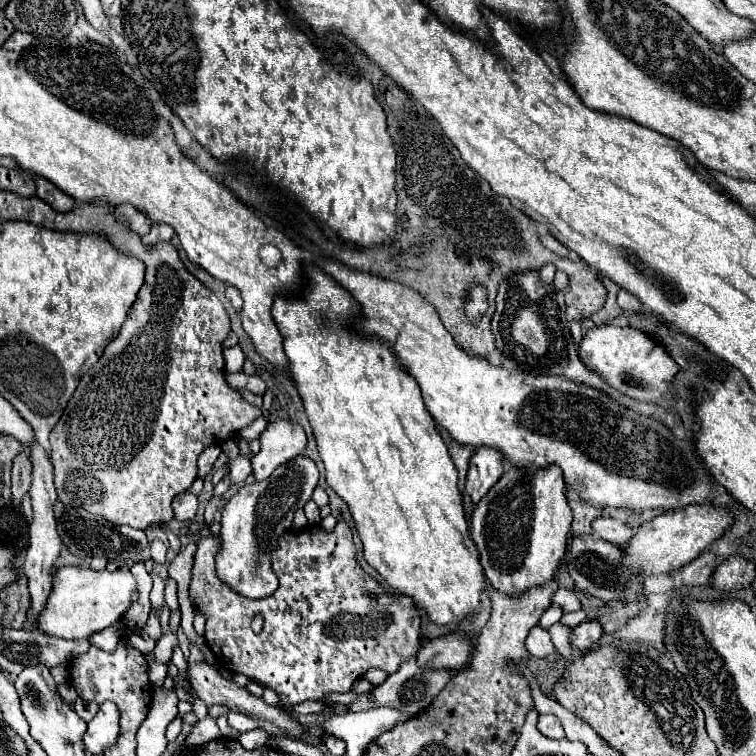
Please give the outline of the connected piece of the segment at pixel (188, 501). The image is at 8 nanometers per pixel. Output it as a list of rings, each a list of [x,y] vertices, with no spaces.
[[[183,492],[183,494],[175,496],[173,512],[175,512],[175,520],[177,522],[193,520],[195,512],[197,512],[197,496],[193,496],[191,492]]]

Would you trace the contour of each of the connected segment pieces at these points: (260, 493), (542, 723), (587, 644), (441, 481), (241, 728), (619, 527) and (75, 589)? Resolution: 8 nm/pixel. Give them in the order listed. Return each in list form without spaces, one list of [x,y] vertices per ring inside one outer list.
[[[299,456],[277,468],[267,480],[243,486],[229,500],[221,518],[221,550],[215,558],[215,574],[223,584],[251,600],[267,598],[277,590],[271,554],[277,546],[277,538],[291,528],[293,514],[311,500],[317,480],[319,472],[315,462],[307,456]]]
[[[539,716],[539,724],[537,724],[539,732],[547,738],[565,738],[565,732],[563,732],[563,726],[559,722],[559,718],[553,718],[553,716]]]
[[[585,620],[571,630],[571,646],[581,650],[581,652],[587,652],[593,644],[597,644],[601,634],[603,632],[601,632],[601,626],[597,622],[587,622]]]
[[[309,266],[305,270],[307,278],[307,286],[303,288],[303,292],[297,296],[297,300],[285,300],[285,298],[277,298],[273,304],[273,318],[277,322],[279,332],[283,334],[283,348],[285,354],[289,358],[289,372],[291,378],[297,382],[297,392],[303,400],[305,412],[309,416],[309,424],[313,428],[315,440],[317,440],[317,448],[319,454],[325,462],[325,470],[327,470],[327,484],[337,492],[337,496],[341,500],[345,500],[345,504],[349,506],[349,512],[355,520],[355,528],[357,534],[361,538],[363,544],[363,558],[367,560],[367,564],[389,584],[393,594],[401,594],[401,596],[409,596],[413,600],[413,608],[419,610],[431,624],[437,626],[461,626],[467,620],[471,620],[473,616],[479,614],[481,610],[481,594],[485,592],[485,576],[483,576],[483,566],[479,562],[479,554],[477,548],[469,536],[469,524],[465,518],[465,508],[463,508],[463,494],[459,490],[459,480],[457,480],[457,468],[451,460],[451,454],[443,442],[441,432],[437,430],[431,414],[427,412],[425,404],[423,404],[423,396],[421,390],[417,386],[417,382],[397,364],[397,358],[393,356],[393,352],[385,346],[383,340],[377,338],[357,338],[357,334],[351,330],[351,320],[357,316],[357,302],[347,294],[347,290],[343,290],[341,286],[337,286],[337,282],[323,274],[319,268]]]
[[[231,712],[231,714],[227,716],[227,720],[229,720],[229,726],[231,726],[237,734],[243,734],[243,732],[247,732],[247,730],[259,728],[253,718],[243,716],[243,714],[239,714],[239,712]]]
[[[595,518],[591,528],[593,528],[593,534],[597,538],[607,540],[607,542],[617,544],[617,546],[625,546],[627,540],[633,536],[633,530],[617,518]]]
[[[65,566],[53,574],[53,590],[49,594],[47,608],[39,616],[37,626],[45,634],[65,640],[89,638],[95,632],[115,626],[131,608],[135,594],[137,594],[137,582],[129,568],[117,568],[115,572],[109,570],[95,572],[89,568]]]

